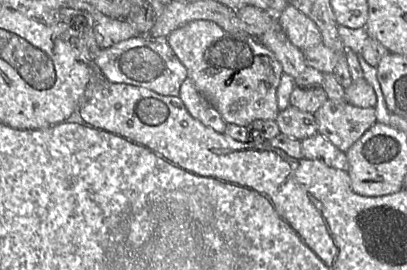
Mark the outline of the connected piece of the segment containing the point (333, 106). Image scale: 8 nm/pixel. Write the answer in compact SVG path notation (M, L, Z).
M327 100L313 114L318 133L343 152L377 122L375 108L360 108L342 101Z

